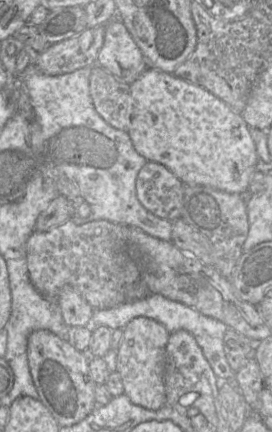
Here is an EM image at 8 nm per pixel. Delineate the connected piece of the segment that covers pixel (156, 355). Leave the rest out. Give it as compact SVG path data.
M136 317L124 327L117 350L116 371L122 379L124 394L133 404L148 410L158 410L166 404L164 367L169 335L166 328L156 320Z

